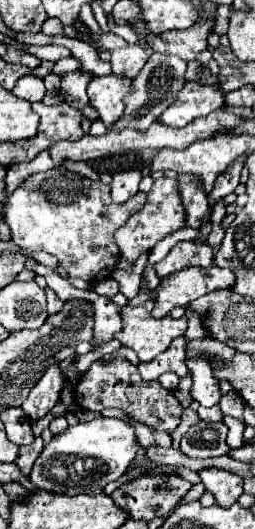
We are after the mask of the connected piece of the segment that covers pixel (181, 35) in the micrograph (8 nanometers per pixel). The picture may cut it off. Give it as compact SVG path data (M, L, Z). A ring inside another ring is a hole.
M205 18L201 24L193 24L187 30L167 30L159 34L161 48L159 52L175 54L183 60L195 60L199 52L207 48L207 36L213 32L214 22Z

